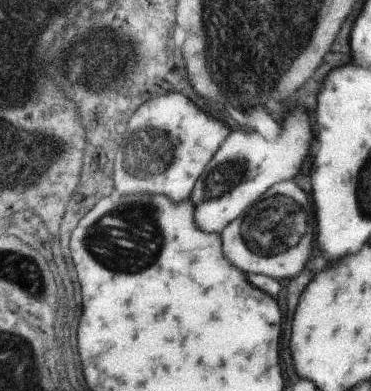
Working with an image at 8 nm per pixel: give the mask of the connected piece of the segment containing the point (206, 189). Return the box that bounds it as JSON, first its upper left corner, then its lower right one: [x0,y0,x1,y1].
[190,106,316,234]

